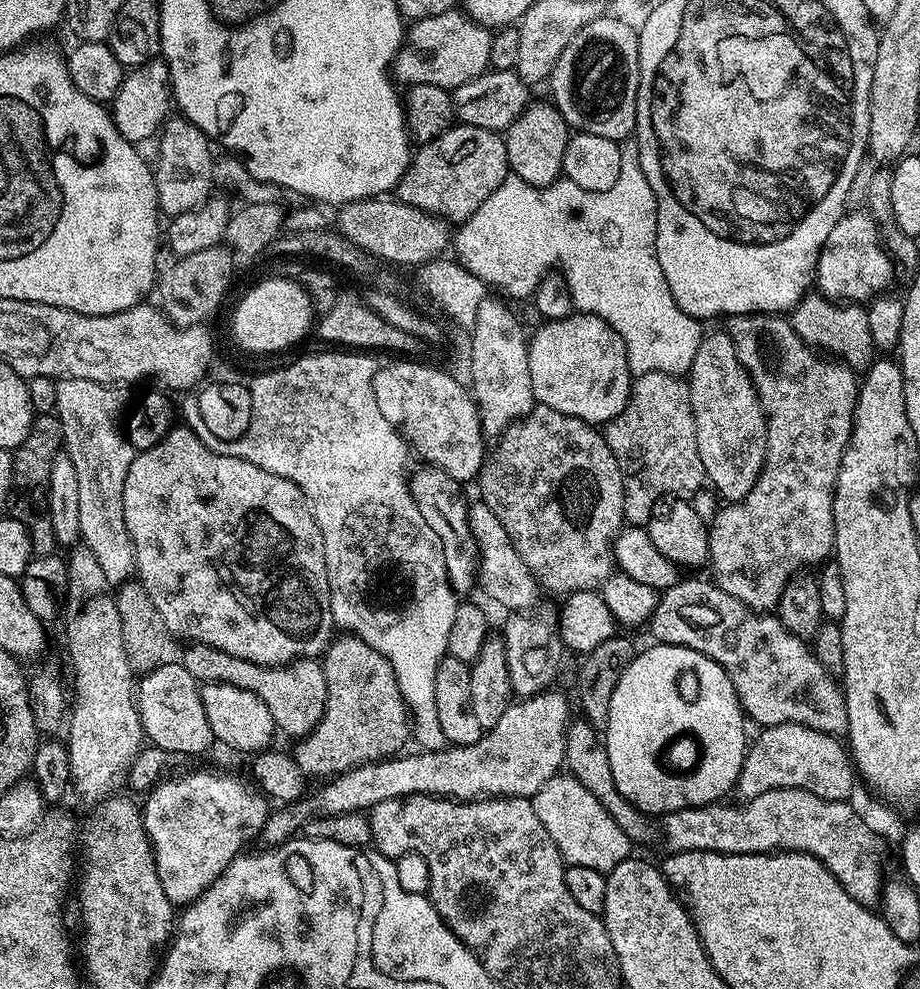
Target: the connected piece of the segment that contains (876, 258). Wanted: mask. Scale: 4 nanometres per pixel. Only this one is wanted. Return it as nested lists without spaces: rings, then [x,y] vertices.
[[[854,211],[841,216],[834,230],[830,230],[830,238],[826,238],[816,263],[814,284],[828,300],[863,305],[891,289],[888,287],[896,276],[895,271],[894,261],[881,241],[879,227],[867,211]]]

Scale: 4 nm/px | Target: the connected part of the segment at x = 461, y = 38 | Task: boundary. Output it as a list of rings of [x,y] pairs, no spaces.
[[[460,10],[434,14],[434,18],[422,18],[407,29],[400,53],[394,61],[395,79],[404,86],[425,84],[449,90],[462,86],[489,71],[492,38],[493,33],[489,29]]]

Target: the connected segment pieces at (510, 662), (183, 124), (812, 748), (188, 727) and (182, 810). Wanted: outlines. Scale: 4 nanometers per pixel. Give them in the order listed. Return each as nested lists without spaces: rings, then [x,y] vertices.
[[[554,612],[538,613],[517,613],[508,618],[508,624],[502,629],[511,688],[520,698],[547,691],[553,685],[551,683],[560,670],[562,654],[564,655],[557,615]]]
[[[169,118],[158,133],[160,140],[160,157],[154,160],[156,189],[161,213],[173,218],[178,215],[194,212],[205,207],[208,195],[214,189],[212,165],[214,155],[208,147],[210,141],[198,126],[183,118]]]
[[[779,724],[773,728],[764,728],[761,736],[751,741],[748,752],[744,756],[744,765],[736,780],[735,795],[740,795],[741,801],[747,802],[758,798],[758,794],[766,794],[766,790],[775,788],[797,788],[810,794],[818,794],[818,798],[827,800],[848,800],[852,787],[858,784],[858,776],[854,771],[849,751],[839,739],[822,730],[814,730],[801,724]]]
[[[165,662],[154,670],[143,673],[139,677],[138,687],[135,689],[136,709],[140,711],[140,725],[144,728],[147,743],[153,748],[161,748],[166,752],[173,752],[179,758],[186,756],[200,756],[208,752],[214,745],[214,737],[210,730],[210,722],[206,719],[206,710],[202,710],[200,684],[192,677],[190,670],[184,668],[183,663]]]
[[[188,772],[173,780],[164,778],[147,793],[148,801],[142,804],[144,829],[152,844],[154,862],[158,870],[158,882],[166,890],[166,898],[174,906],[187,906],[215,882],[230,866],[230,862],[241,855],[247,840],[259,835],[268,813],[270,804],[255,787],[247,788],[232,776],[219,776],[216,772]]]

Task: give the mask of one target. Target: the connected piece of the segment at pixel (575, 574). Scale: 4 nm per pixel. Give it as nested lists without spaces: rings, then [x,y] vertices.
[[[537,404],[529,416],[516,421],[499,437],[496,449],[491,449],[478,475],[479,499],[506,526],[514,550],[526,562],[530,574],[541,589],[552,592],[594,592],[603,588],[613,575],[612,543],[620,529],[625,527],[624,475],[610,446],[604,441],[603,431]]]

